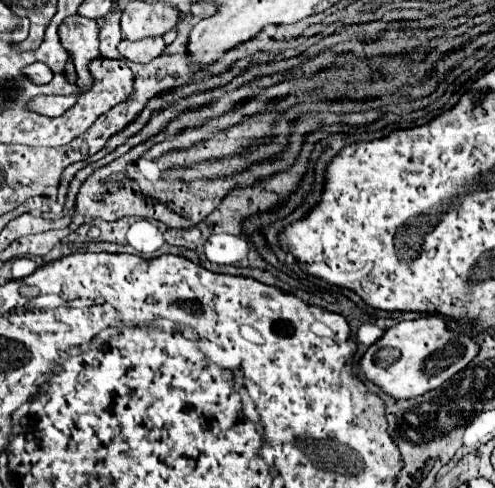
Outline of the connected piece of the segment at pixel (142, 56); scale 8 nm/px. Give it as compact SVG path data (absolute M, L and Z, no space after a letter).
M149 37L135 43L133 41L119 43L119 53L133 63L149 63L159 55L163 55L163 51L165 51L165 41L161 37Z

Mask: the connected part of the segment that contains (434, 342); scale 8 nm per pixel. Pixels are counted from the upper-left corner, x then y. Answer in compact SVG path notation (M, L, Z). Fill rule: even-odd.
M433 315L433 317L415 319L415 321L401 321L395 327L387 329L385 335L367 349L367 353L359 361L359 367L363 369L363 373L369 381L373 381L381 389L385 389L389 395L393 395L397 399L413 399L417 395L423 395L423 393L443 385L455 373L465 369L477 357L477 353L479 353L479 343L469 333L451 331L447 319Z

